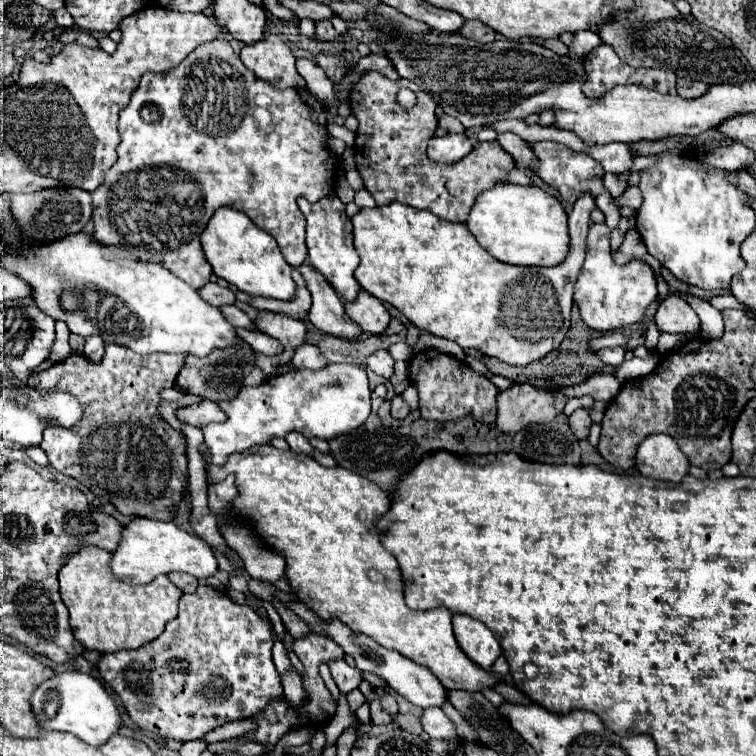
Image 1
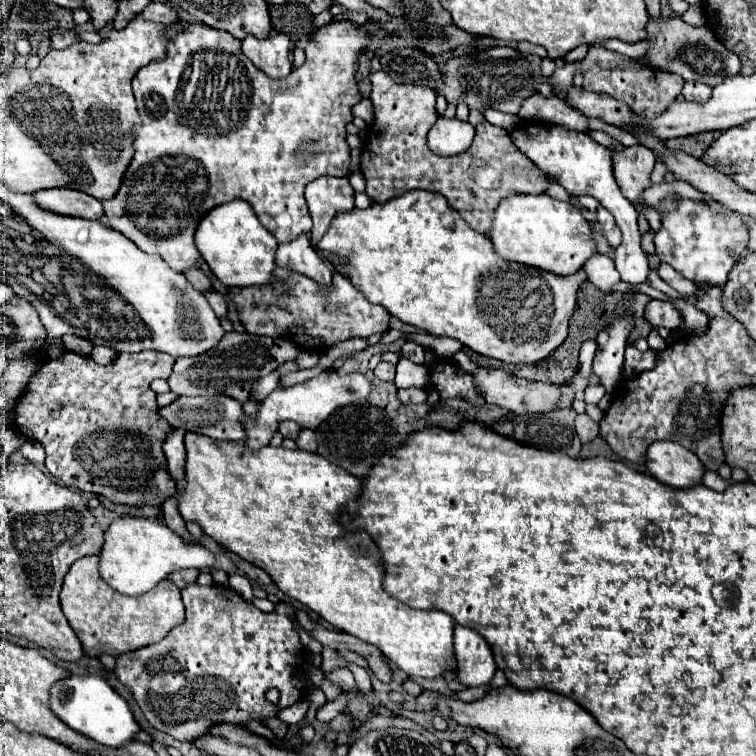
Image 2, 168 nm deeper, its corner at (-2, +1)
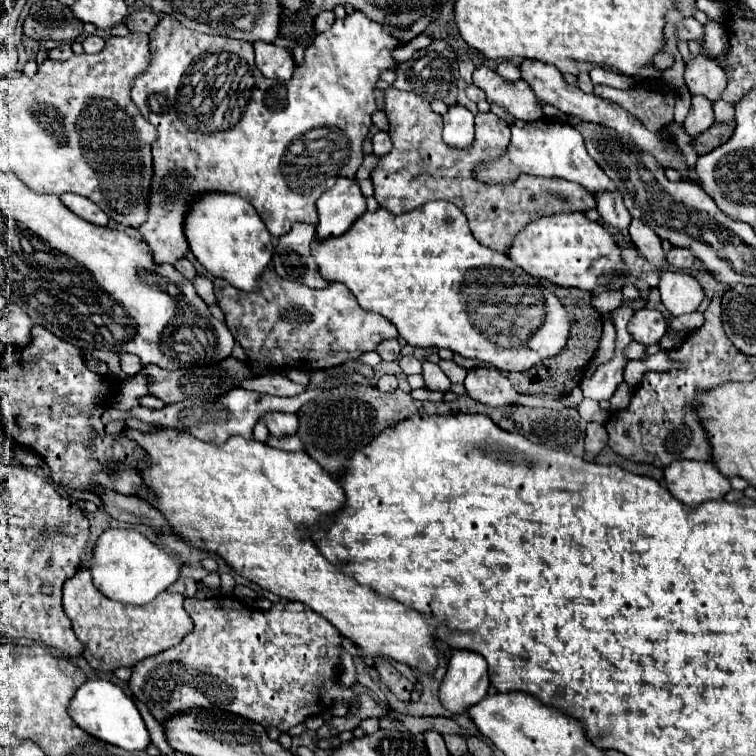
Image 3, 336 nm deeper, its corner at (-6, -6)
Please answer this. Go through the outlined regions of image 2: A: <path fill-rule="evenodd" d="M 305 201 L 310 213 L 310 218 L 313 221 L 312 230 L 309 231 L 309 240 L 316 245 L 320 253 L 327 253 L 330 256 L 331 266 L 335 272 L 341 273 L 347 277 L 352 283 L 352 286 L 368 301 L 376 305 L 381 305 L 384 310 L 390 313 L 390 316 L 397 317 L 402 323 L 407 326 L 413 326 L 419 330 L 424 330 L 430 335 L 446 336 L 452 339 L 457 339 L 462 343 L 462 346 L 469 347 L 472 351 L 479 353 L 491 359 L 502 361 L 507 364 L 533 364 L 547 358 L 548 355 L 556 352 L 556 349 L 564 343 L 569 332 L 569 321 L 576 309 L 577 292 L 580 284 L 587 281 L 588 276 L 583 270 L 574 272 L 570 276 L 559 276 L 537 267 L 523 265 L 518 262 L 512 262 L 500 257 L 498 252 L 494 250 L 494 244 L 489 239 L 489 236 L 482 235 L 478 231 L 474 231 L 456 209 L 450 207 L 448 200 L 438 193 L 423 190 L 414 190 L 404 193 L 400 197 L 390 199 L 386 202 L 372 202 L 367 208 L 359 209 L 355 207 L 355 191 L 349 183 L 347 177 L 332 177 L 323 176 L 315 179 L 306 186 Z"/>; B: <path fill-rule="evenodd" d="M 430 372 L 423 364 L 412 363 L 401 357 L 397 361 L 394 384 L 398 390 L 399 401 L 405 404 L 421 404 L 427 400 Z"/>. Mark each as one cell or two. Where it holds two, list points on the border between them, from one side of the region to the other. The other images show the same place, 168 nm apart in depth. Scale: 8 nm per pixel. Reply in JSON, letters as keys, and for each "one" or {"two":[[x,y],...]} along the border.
{"A":{"two":[[354,207],[348,210],[341,210],[330,221],[324,234],[314,243]]},"B":{"two":[[427,388],[409,386],[399,389]]}}

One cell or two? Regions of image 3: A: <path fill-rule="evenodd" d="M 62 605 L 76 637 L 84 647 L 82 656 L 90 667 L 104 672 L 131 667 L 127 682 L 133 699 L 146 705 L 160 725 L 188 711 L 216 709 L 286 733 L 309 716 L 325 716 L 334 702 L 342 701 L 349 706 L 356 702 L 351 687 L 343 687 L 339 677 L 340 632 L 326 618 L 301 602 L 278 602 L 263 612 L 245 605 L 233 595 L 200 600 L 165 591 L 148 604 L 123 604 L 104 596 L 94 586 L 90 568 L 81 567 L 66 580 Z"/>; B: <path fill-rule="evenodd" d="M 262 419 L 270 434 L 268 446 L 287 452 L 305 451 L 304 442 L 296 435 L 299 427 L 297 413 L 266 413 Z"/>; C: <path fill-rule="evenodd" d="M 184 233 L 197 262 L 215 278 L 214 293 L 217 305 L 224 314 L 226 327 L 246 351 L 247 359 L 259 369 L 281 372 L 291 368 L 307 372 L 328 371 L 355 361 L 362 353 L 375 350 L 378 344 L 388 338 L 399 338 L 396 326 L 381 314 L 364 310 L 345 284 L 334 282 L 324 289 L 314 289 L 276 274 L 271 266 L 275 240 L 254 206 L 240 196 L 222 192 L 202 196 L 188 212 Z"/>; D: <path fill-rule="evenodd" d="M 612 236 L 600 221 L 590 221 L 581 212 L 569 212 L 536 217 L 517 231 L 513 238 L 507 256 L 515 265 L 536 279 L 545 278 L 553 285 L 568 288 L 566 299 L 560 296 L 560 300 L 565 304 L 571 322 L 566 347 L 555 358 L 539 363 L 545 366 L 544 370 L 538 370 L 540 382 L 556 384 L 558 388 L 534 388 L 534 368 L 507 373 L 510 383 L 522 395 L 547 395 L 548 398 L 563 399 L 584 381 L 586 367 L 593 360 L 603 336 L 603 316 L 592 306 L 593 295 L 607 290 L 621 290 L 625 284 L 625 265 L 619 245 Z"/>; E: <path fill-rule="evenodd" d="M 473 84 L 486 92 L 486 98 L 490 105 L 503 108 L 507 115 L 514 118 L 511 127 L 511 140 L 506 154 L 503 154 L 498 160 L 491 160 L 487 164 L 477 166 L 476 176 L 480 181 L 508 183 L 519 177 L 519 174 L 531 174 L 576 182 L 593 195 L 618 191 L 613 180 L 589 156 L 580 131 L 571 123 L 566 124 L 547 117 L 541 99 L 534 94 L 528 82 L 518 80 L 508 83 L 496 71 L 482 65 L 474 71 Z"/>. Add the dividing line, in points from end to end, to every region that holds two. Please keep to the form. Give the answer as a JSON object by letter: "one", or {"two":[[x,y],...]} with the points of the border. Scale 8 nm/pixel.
{"A":{"two":[[185,597],[182,604],[192,620],[191,630],[177,644],[145,657],[132,668]]},"B":{"two":[[270,435],[279,438],[295,435]]},"C":{"two":[[270,266],[260,275],[255,290],[243,291],[223,278],[215,279]]},"D":{"two":[[567,287],[579,287],[593,294]]},"E":{"two":[[546,116],[534,121],[514,119]]}}

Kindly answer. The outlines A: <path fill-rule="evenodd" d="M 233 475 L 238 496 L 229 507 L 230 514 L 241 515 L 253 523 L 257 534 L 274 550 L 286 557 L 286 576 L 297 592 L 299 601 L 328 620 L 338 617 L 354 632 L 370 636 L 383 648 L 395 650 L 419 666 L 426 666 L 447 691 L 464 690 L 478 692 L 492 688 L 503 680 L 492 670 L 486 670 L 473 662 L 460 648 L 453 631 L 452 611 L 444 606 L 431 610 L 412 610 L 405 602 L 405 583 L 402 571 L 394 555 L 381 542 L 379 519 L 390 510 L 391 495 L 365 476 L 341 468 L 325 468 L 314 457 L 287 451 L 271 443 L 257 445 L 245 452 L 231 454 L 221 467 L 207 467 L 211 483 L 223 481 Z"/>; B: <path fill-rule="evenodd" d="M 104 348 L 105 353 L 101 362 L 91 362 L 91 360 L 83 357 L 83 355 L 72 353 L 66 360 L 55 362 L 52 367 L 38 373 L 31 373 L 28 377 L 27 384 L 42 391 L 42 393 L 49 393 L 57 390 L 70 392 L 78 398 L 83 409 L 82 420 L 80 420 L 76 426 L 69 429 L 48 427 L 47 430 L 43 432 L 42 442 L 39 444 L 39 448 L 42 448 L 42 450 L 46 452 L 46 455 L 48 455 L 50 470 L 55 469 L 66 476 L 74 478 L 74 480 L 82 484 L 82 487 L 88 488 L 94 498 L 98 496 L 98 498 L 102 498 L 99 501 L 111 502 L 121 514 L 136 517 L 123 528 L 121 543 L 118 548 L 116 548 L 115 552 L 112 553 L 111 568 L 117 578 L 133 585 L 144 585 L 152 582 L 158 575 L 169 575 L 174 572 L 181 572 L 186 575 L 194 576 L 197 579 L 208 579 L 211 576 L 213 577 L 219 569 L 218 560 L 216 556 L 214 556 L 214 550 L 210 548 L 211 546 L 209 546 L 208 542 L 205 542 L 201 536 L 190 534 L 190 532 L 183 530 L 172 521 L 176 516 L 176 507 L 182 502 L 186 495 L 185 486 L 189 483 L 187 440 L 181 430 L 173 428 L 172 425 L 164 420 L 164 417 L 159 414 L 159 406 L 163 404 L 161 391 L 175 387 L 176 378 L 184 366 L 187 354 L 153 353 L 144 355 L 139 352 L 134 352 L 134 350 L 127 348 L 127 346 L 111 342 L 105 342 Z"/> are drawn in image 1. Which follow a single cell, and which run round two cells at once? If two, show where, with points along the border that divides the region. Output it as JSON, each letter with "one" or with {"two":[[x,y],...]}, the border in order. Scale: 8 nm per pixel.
{"A":"one","B":{"two":[[136,517],[146,516],[171,521]]}}

